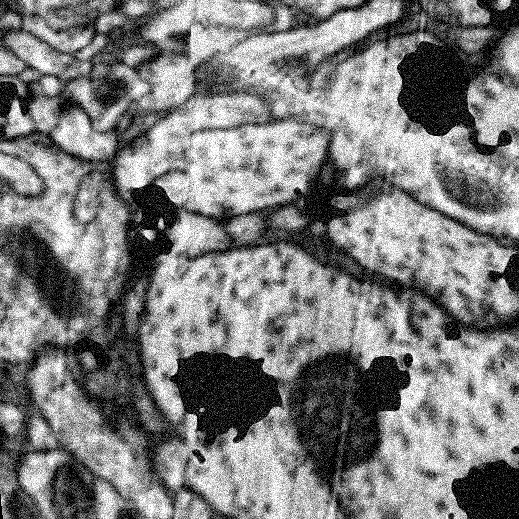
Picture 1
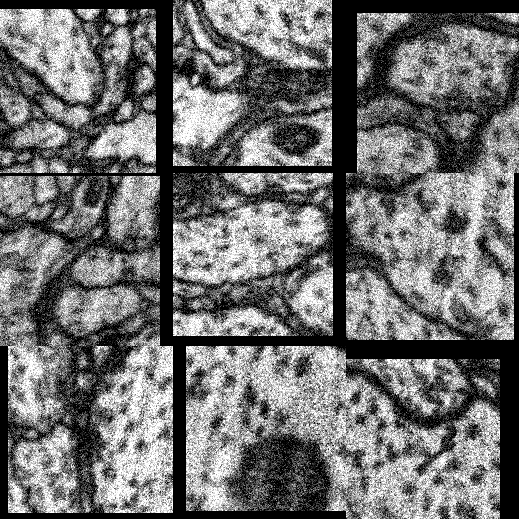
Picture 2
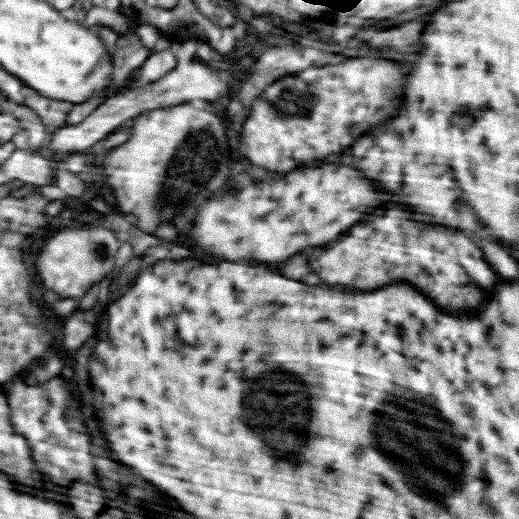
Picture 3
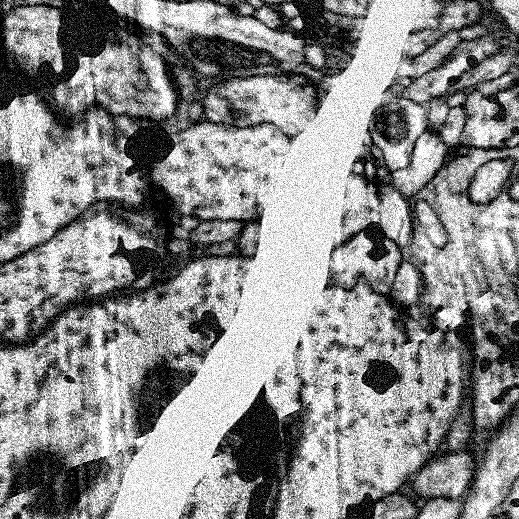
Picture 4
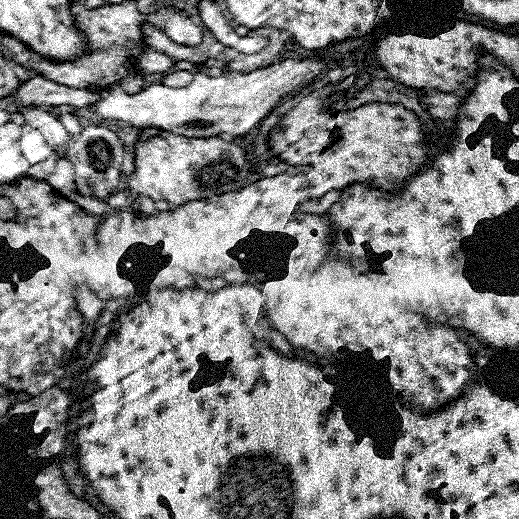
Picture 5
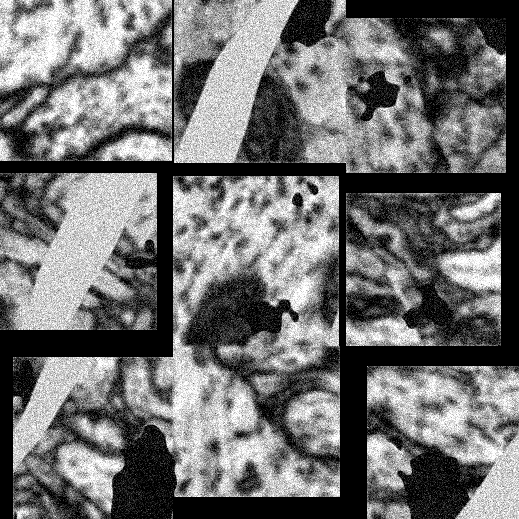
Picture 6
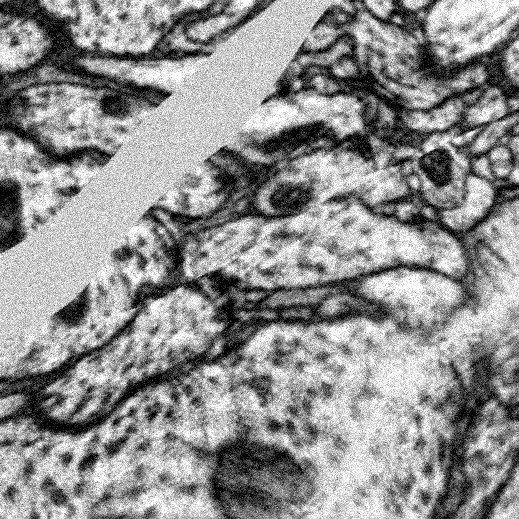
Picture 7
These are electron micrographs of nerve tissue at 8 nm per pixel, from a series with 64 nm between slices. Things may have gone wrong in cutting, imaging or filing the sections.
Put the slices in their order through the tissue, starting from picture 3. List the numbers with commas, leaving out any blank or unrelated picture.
3, 6, 2, 5, 7, 4, 1

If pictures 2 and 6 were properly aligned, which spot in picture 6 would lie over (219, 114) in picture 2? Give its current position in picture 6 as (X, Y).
(446, 261)

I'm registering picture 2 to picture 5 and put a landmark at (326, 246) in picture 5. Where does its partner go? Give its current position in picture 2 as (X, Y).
(317, 239)

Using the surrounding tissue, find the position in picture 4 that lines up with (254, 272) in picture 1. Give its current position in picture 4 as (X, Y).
(233, 286)

